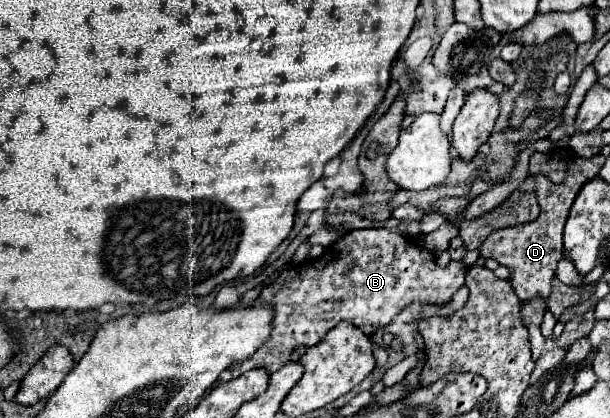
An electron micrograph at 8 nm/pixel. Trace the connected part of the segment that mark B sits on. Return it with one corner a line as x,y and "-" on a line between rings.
406,234
344,236
330,244
320,258
308,260
292,270
282,270
272,284
260,290
258,302
266,302
274,314
270,336
254,356
244,362
234,362
230,374
236,378
252,368
264,368
268,374
274,374
288,364
294,348
316,344
340,320
350,320
362,332
374,334
388,326
414,300
446,306
464,284
464,274
464,262
452,260
450,266
440,268
434,262
434,254

